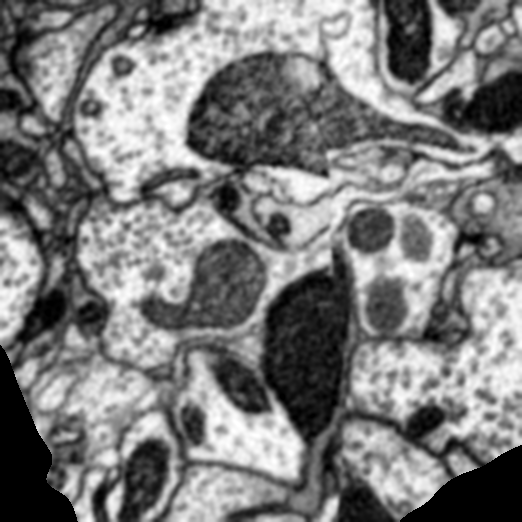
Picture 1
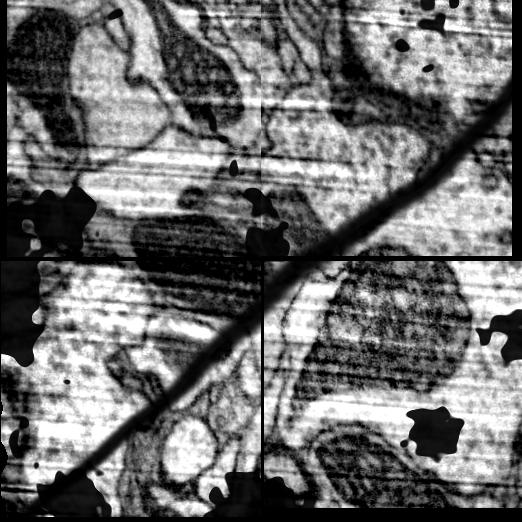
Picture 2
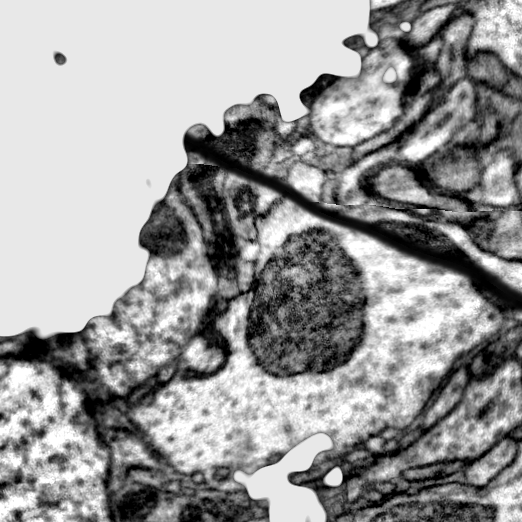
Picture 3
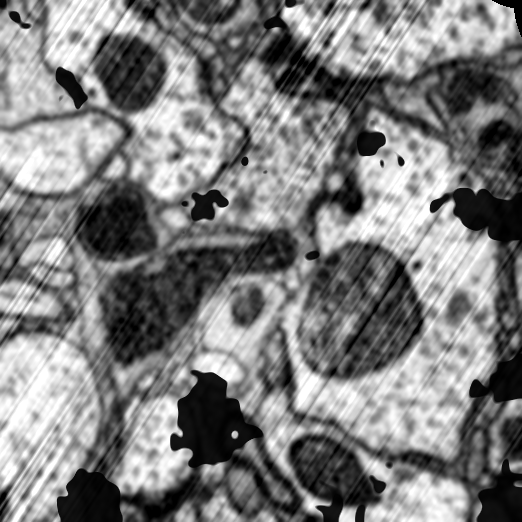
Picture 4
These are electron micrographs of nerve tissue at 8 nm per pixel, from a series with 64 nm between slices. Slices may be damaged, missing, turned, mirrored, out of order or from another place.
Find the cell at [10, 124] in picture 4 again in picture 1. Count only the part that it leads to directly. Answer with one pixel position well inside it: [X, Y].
[210, 495]

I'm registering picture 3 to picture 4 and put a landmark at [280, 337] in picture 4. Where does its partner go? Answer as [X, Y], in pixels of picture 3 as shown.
[286, 219]

